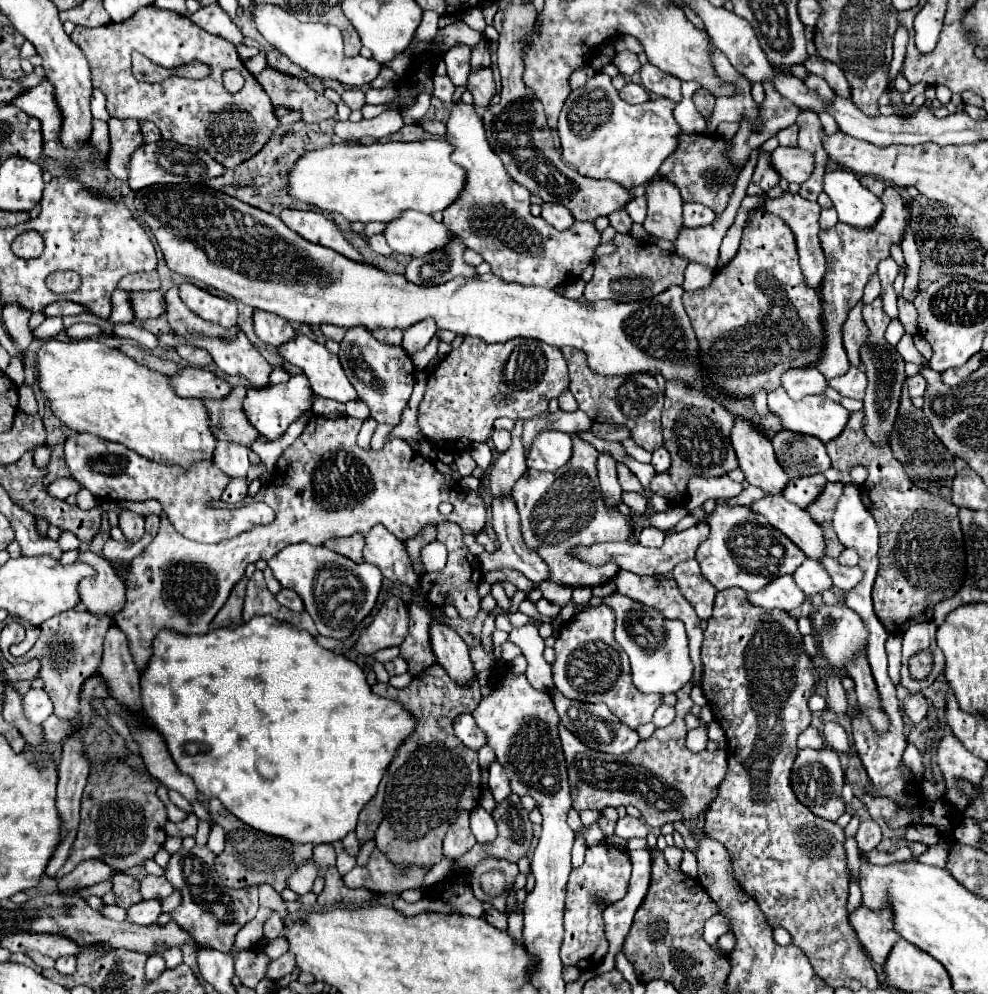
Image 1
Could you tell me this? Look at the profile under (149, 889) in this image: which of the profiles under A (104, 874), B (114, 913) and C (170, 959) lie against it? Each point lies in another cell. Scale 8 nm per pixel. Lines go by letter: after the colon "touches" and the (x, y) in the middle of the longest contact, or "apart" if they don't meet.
A: apart
B: apart
C: apart

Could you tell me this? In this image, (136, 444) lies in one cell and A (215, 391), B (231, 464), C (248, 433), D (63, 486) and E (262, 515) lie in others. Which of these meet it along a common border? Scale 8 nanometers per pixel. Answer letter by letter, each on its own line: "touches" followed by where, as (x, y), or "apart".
A: touches (179, 395)
B: touches (214, 451)
C: touches (209, 420)
D: apart
E: touches (123, 446)

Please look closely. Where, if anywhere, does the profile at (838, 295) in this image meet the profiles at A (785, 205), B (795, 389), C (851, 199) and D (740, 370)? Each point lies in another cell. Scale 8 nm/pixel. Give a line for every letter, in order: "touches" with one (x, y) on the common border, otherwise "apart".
A: touches (824, 257)
B: touches (820, 371)
C: touches (866, 229)
D: touches (823, 328)

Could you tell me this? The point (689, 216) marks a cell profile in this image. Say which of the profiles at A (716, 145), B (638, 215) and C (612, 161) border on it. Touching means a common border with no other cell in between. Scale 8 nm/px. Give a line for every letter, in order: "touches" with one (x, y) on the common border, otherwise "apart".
A: touches (703, 204)
B: apart
C: apart

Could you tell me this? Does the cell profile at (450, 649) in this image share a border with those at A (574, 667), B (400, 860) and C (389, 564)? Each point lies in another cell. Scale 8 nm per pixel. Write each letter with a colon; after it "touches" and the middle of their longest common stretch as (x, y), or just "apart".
A: apart
B: touches (452, 678)
C: apart

